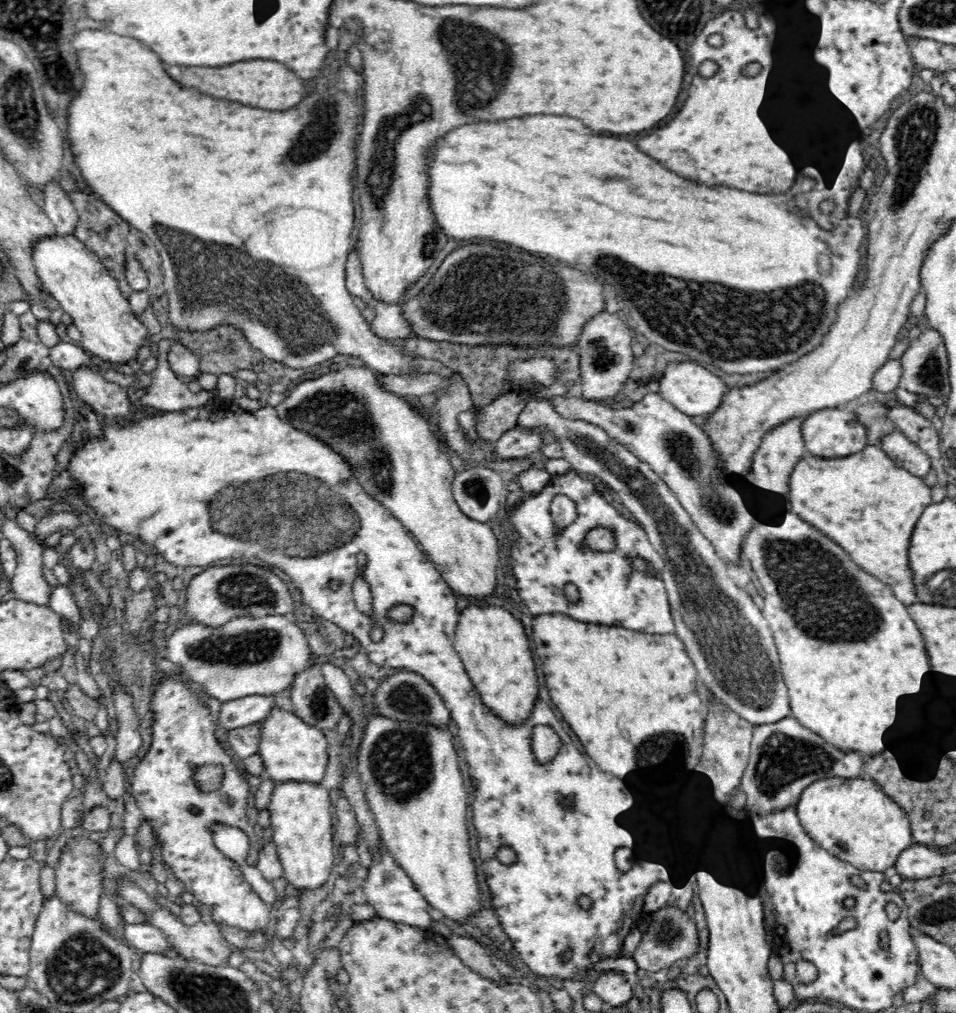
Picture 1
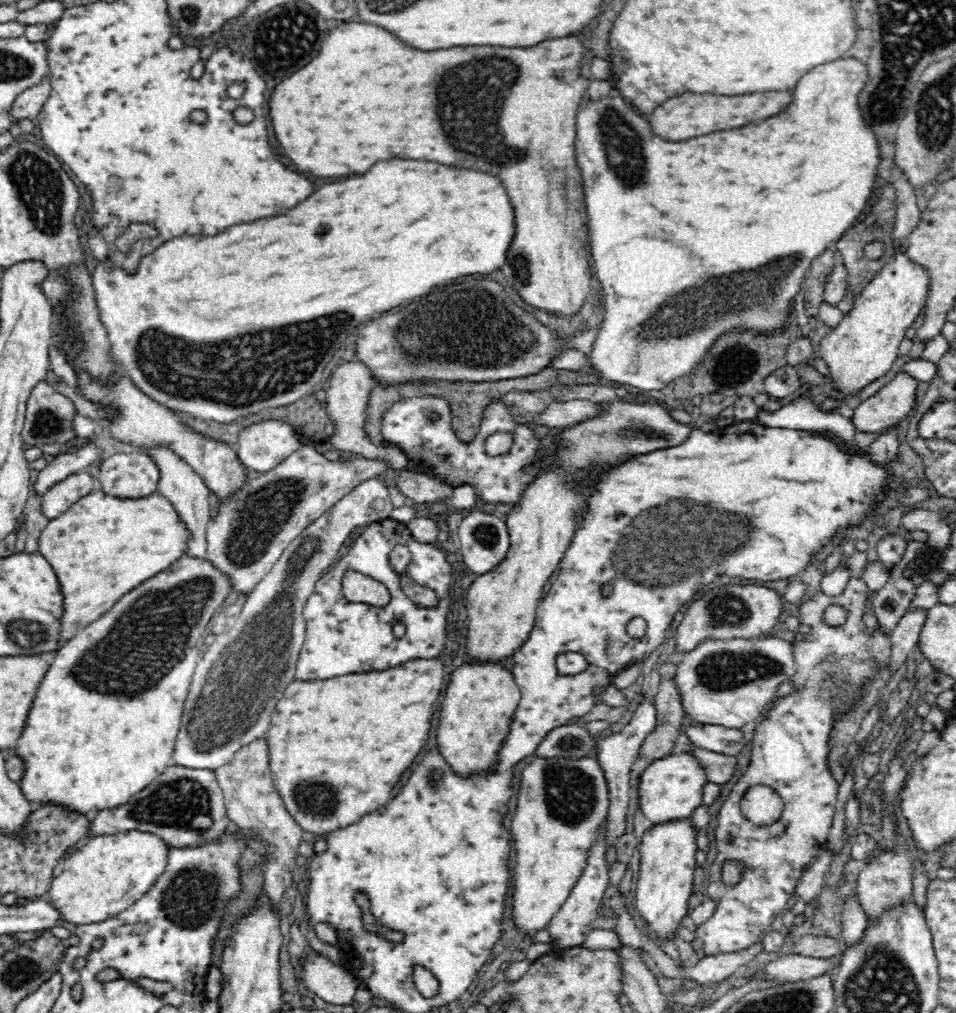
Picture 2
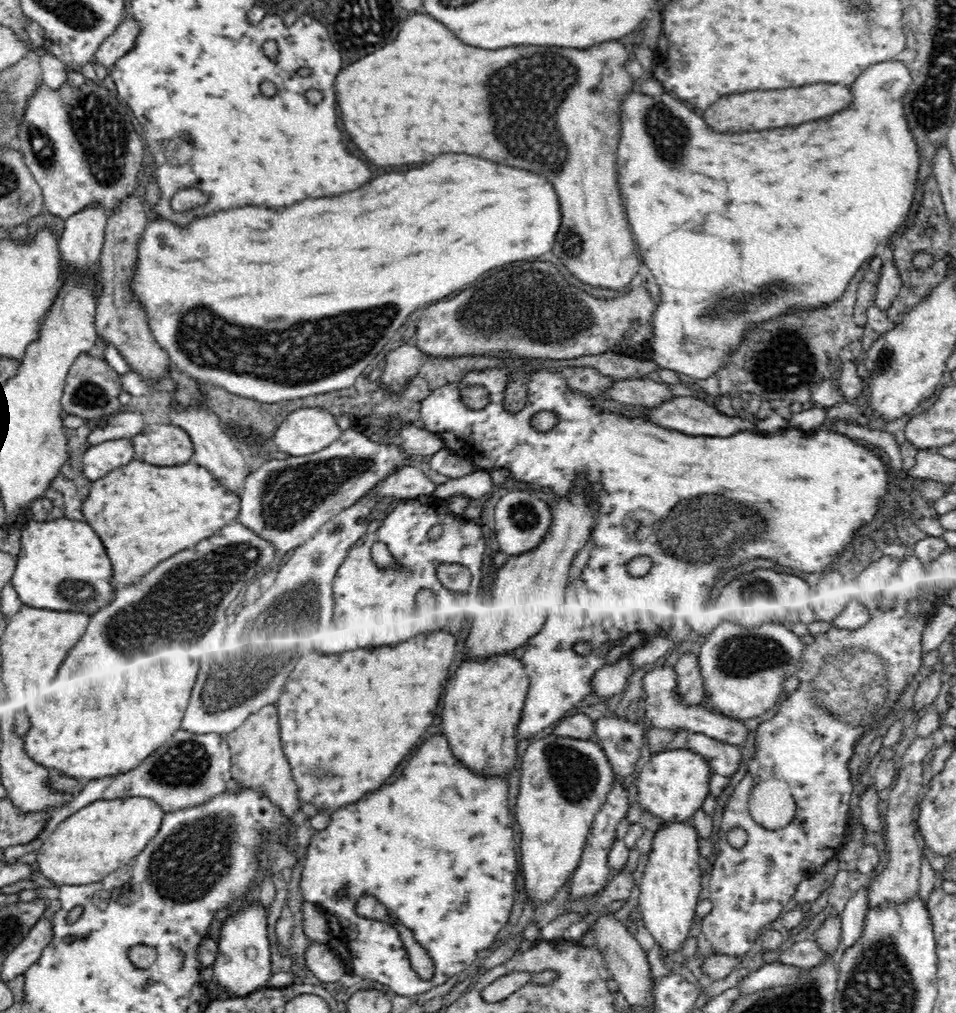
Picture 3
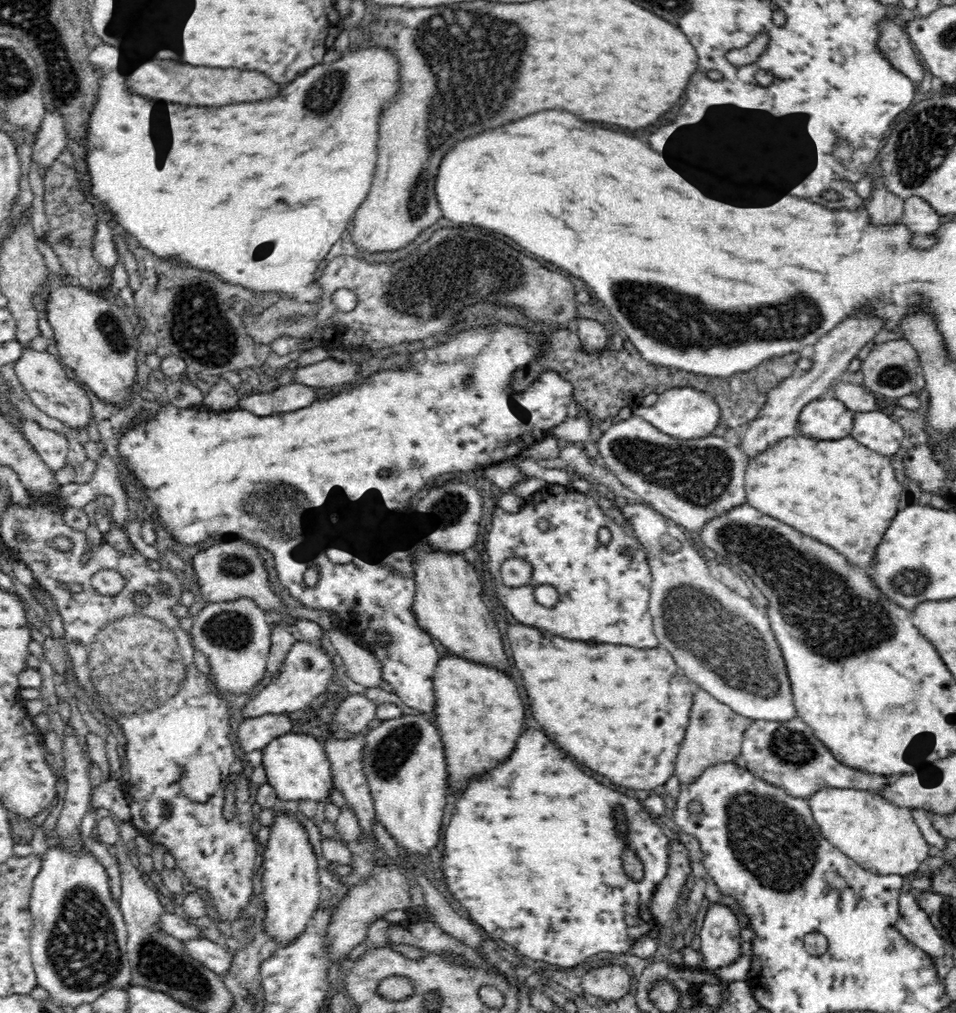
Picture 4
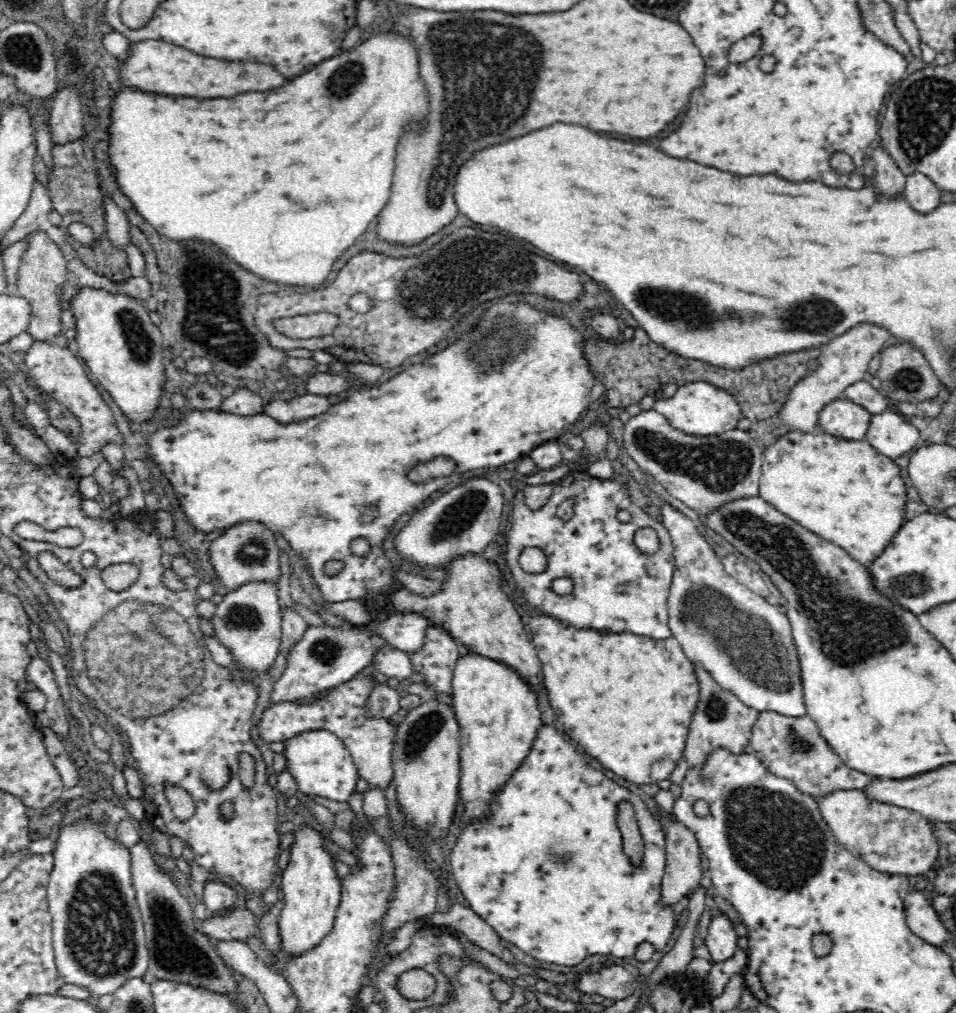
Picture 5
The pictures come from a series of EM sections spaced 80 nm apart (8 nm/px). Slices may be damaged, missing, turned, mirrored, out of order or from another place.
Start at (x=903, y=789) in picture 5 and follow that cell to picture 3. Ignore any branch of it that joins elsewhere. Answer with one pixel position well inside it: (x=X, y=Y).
(x=28, y=789)

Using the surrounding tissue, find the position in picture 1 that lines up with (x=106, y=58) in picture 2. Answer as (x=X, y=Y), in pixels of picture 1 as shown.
(x=843, y=6)

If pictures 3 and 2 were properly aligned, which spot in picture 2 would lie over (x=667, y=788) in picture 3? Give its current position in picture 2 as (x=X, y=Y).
(x=657, y=796)

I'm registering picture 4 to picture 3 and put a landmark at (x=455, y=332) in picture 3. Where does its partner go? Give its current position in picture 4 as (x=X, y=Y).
(x=539, y=307)

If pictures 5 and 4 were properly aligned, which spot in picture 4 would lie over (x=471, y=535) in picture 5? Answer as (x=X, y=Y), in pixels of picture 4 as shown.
(x=448, y=542)

